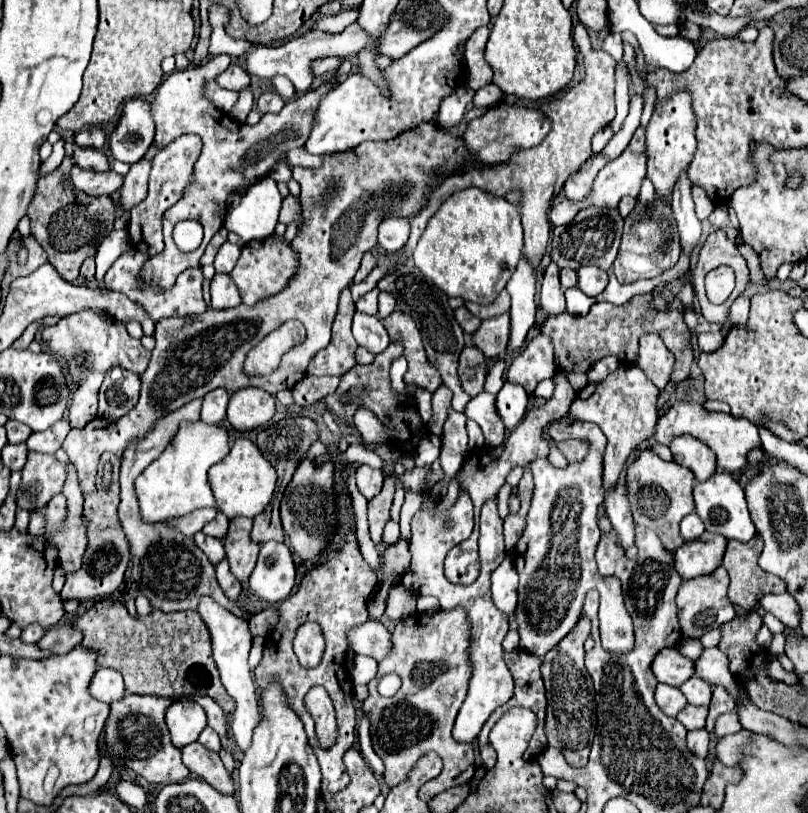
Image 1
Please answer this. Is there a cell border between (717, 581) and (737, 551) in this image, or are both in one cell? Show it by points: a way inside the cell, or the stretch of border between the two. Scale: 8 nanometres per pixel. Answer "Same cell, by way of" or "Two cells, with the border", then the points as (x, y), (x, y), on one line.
Two cells, with the border (722, 565), (727, 570), (727, 573), (729, 573), (728, 596), (730, 602), (732, 602), (732, 604), (736, 607), (738, 614)

